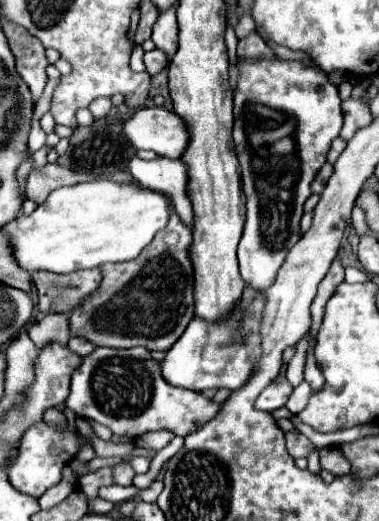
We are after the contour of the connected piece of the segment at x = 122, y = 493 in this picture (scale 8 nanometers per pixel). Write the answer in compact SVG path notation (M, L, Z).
M109 485L109 487L101 487L99 489L99 497L113 501L113 503L123 503L127 499L133 499L139 495L137 487L121 487L121 485Z

